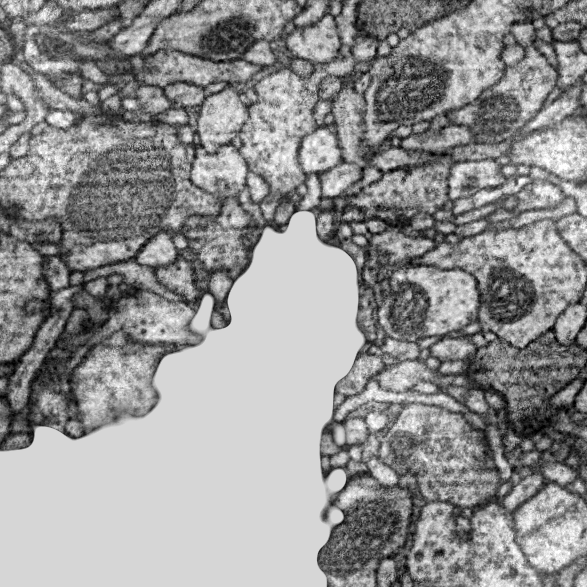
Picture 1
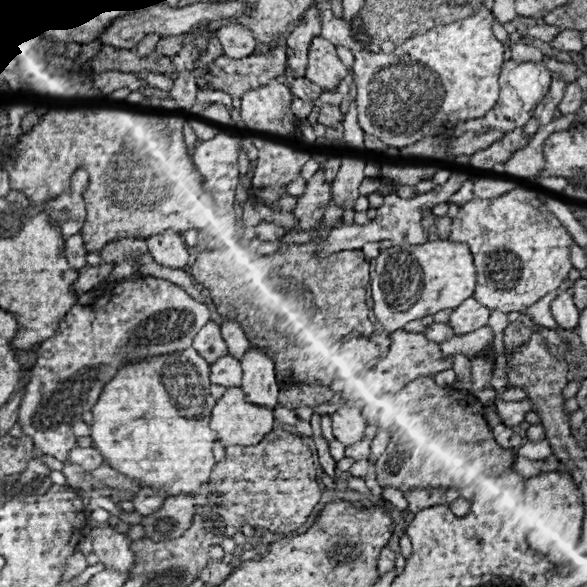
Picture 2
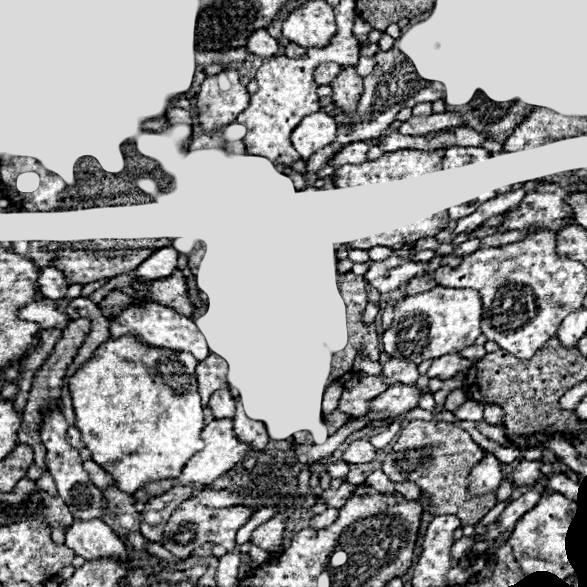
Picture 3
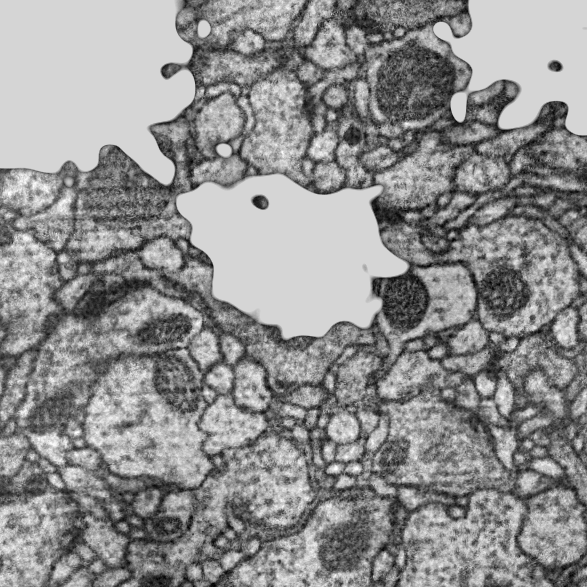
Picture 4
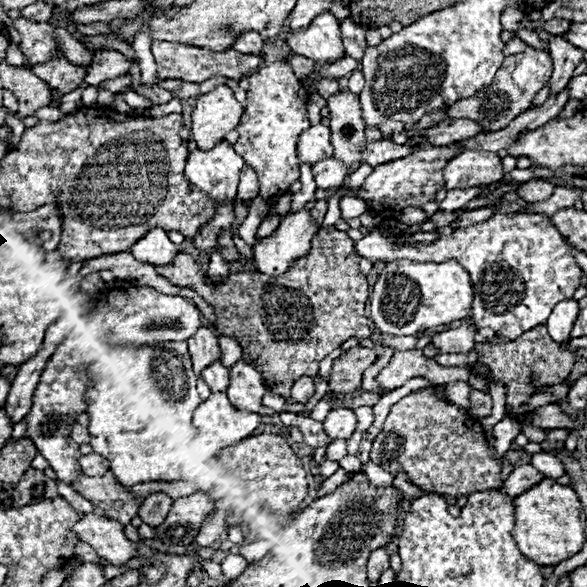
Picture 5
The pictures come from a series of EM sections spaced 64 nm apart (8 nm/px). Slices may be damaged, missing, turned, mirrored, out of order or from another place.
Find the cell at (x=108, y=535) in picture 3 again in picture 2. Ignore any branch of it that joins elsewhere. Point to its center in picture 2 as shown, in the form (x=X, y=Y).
(x=113, y=550)

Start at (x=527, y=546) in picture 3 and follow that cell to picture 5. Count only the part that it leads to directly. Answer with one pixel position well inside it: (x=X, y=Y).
(x=550, y=525)

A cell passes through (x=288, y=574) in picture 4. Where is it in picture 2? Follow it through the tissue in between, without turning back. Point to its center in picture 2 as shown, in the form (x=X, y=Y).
(x=318, y=582)

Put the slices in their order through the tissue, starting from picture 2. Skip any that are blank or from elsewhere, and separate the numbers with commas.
2, 4, 5, 1, 3

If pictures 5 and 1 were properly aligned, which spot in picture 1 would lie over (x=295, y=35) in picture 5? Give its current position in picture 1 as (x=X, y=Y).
(x=300, y=41)

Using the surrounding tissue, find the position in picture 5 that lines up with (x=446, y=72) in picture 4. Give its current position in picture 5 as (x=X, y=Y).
(x=441, y=66)

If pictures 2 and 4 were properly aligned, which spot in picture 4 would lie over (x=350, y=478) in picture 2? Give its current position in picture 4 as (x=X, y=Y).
(x=344, y=478)

